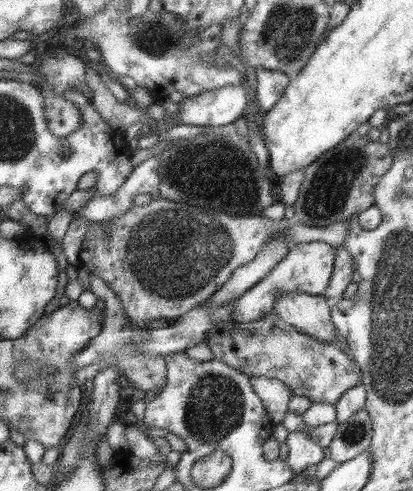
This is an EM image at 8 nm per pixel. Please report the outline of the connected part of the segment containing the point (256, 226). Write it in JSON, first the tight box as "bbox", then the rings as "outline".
{"bbox":[78,199,349,331],"outline":[[[166,199],[152,200],[146,206],[133,206],[117,218],[92,222],[80,250],[78,265],[86,268],[90,276],[100,278],[118,296],[124,315],[132,326],[149,331],[151,320],[176,320],[209,300],[229,280],[236,268],[249,264],[260,253],[260,248],[274,236],[282,234],[289,249],[297,247],[298,244],[315,241],[331,243],[337,248],[342,246],[348,226],[349,219],[316,227],[285,217],[273,222],[263,215],[232,215],[213,209],[198,210]]]}

